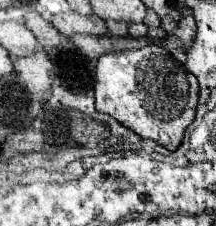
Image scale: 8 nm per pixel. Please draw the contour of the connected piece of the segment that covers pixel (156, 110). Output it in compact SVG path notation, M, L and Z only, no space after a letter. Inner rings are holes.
M160 46L110 52L96 62L96 110L110 114L142 138L176 150L196 114L198 82L172 54Z

